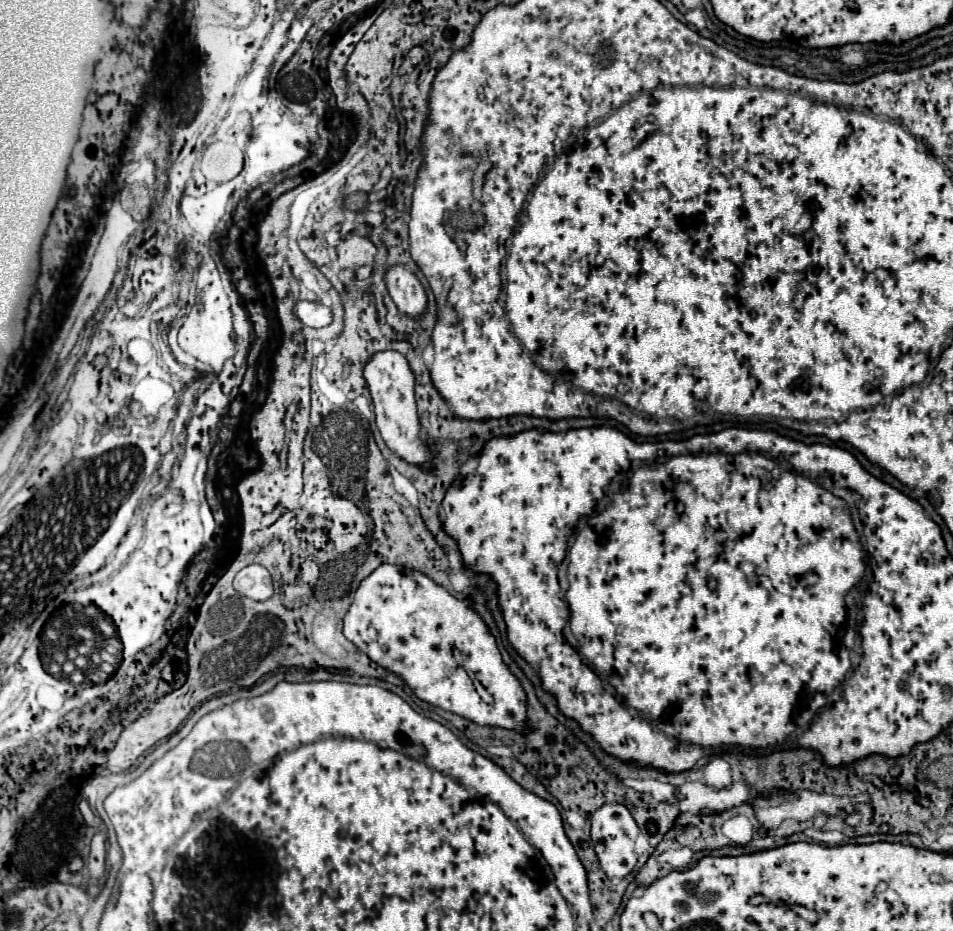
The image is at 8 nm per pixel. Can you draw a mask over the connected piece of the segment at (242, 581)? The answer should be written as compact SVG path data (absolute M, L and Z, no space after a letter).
M250 564L242 568L234 578L234 588L252 600L268 600L274 594L272 576L260 564Z

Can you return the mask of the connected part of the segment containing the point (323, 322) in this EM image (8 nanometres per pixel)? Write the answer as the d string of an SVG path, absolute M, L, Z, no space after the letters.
M302 300L296 304L294 310L296 310L296 316L306 326L312 326L312 328L322 328L322 326L328 326L332 322L332 310L322 302Z

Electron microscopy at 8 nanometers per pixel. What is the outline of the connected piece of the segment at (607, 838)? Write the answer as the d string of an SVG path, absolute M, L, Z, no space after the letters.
M616 802L604 804L591 816L590 837L594 843L596 856L600 860L600 866L608 878L626 878L634 870L634 866L638 862L634 842L636 842L636 836L639 833L640 829L634 822L632 814L622 804L616 804Z

